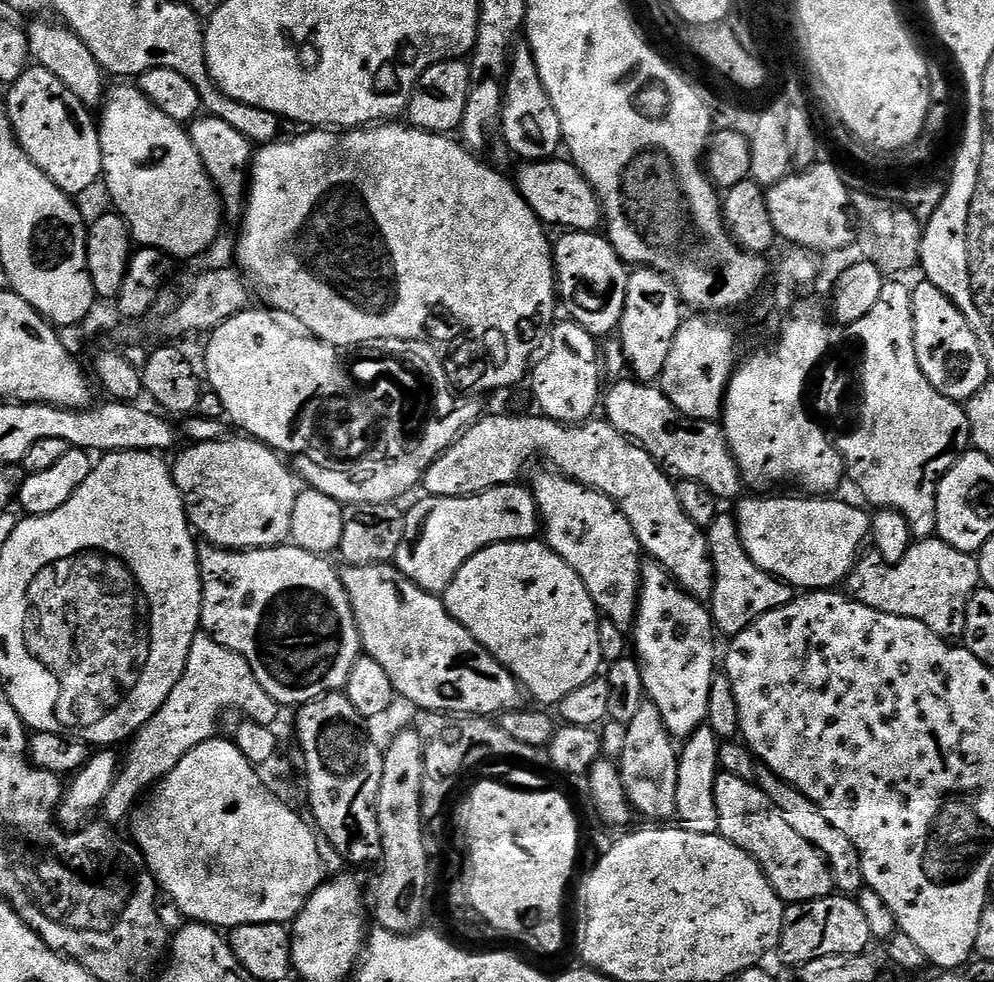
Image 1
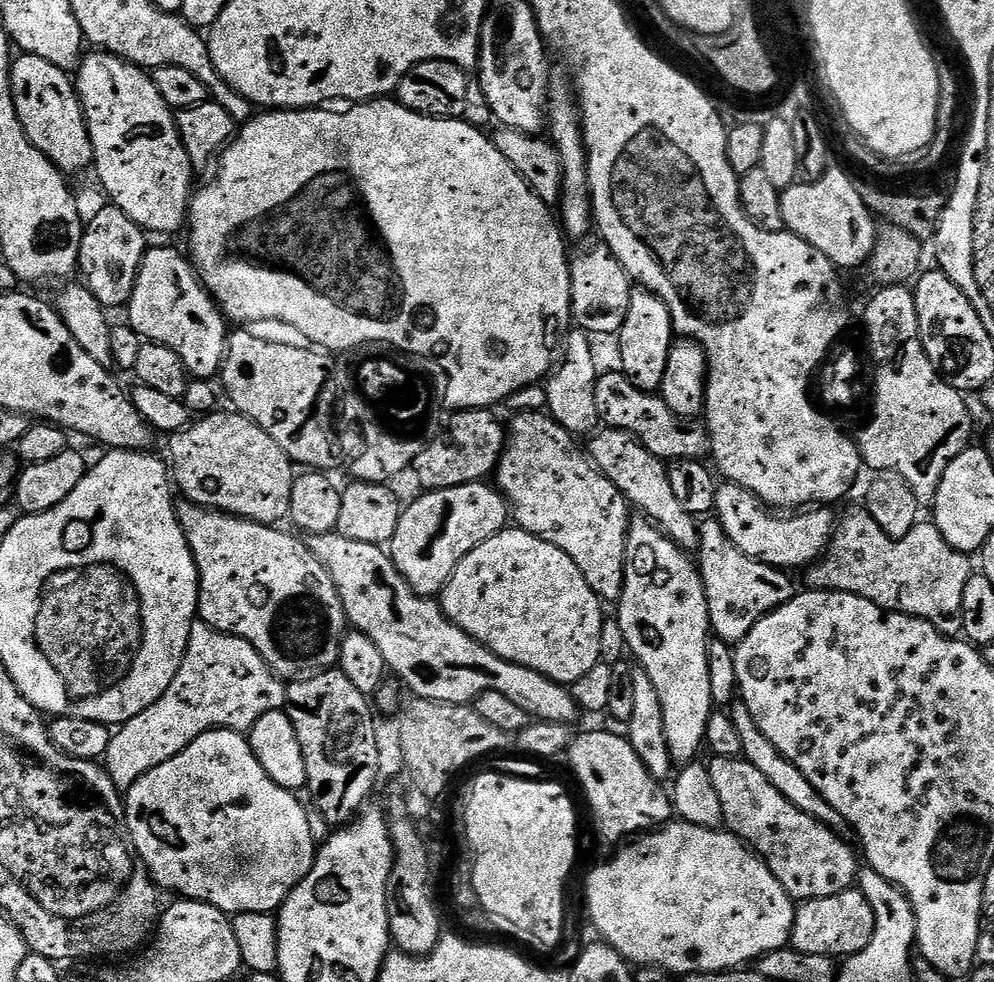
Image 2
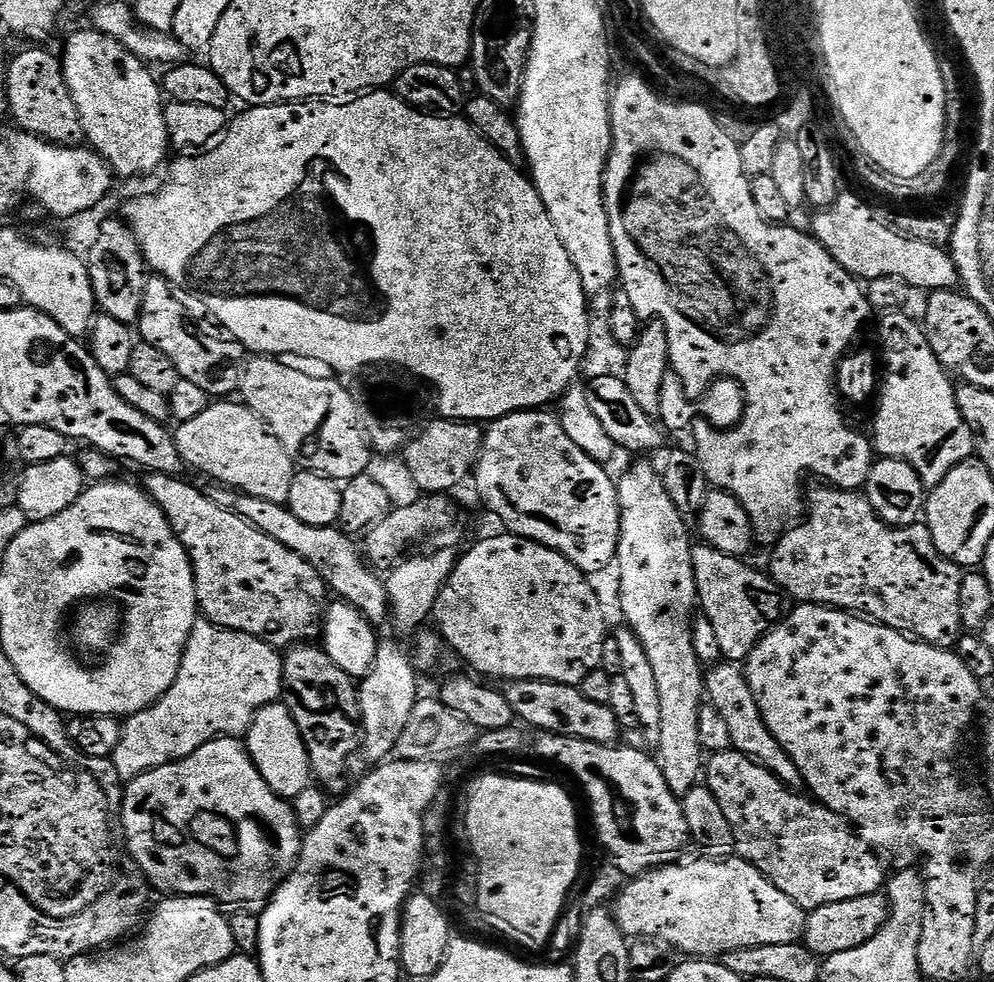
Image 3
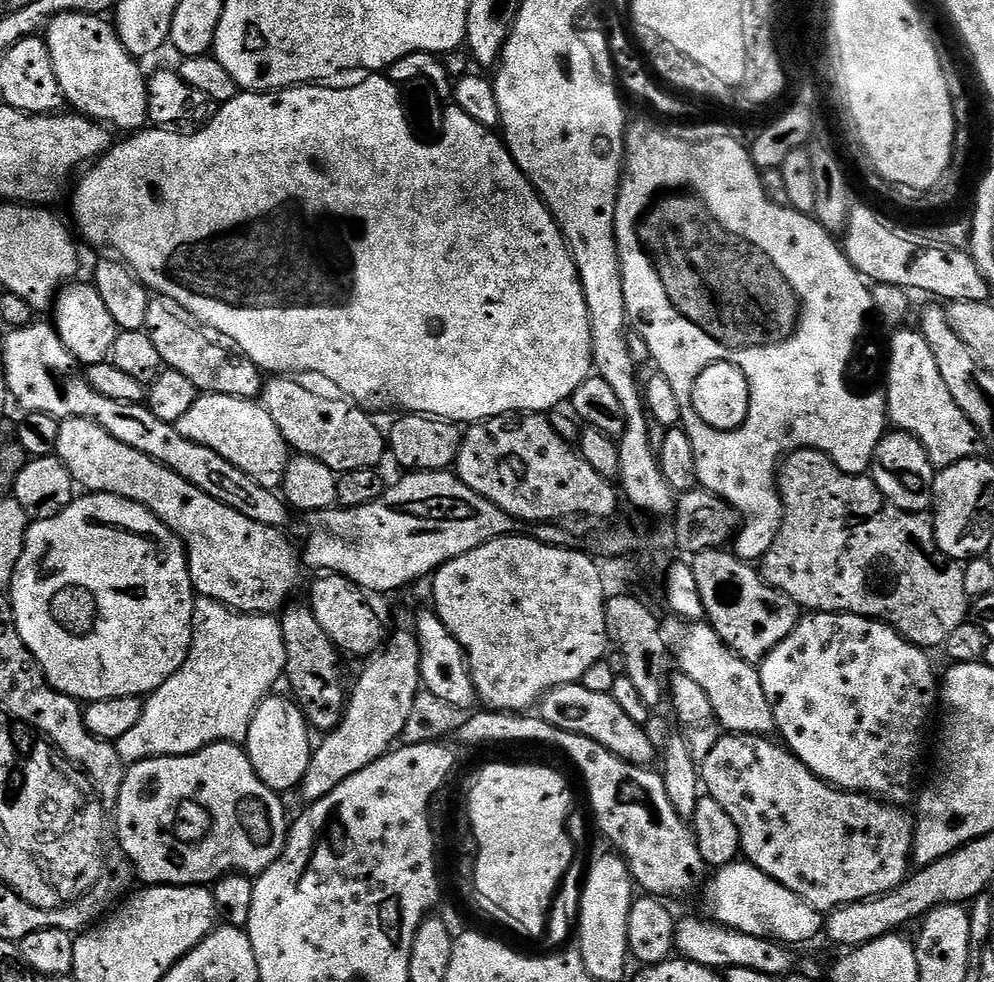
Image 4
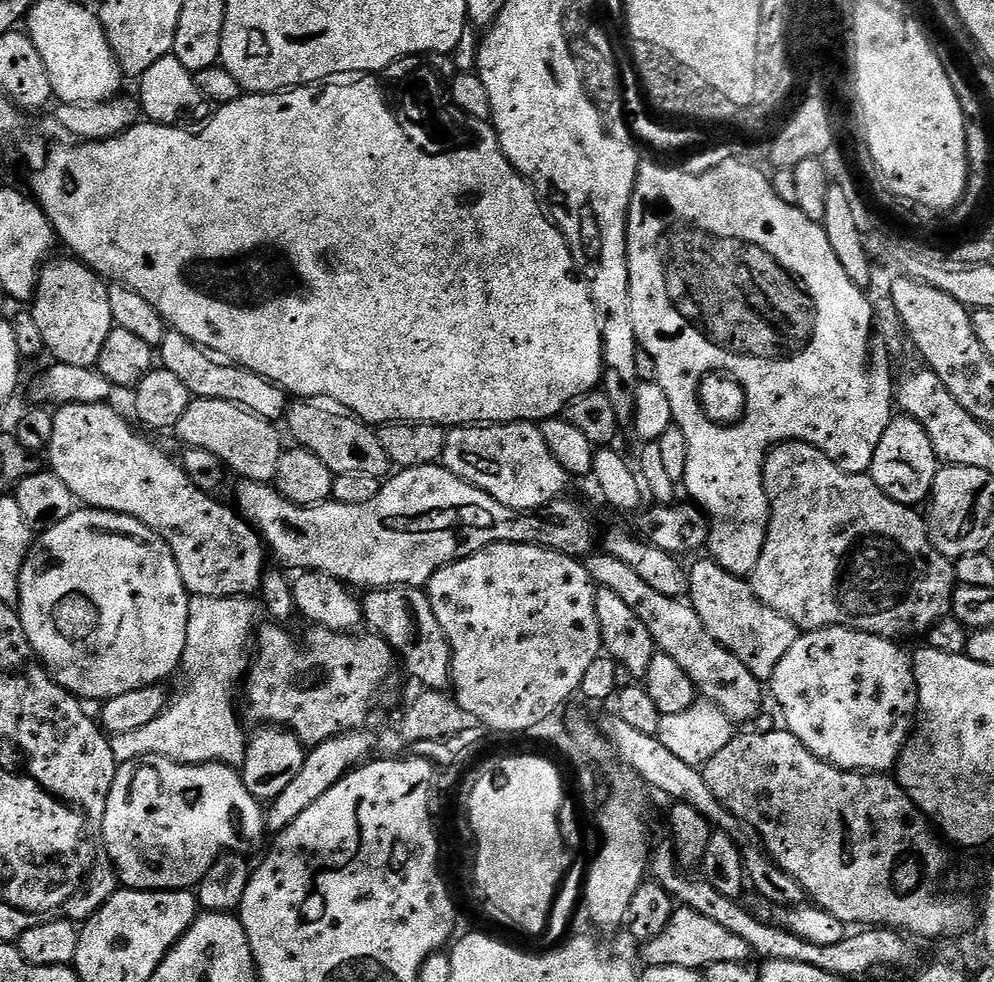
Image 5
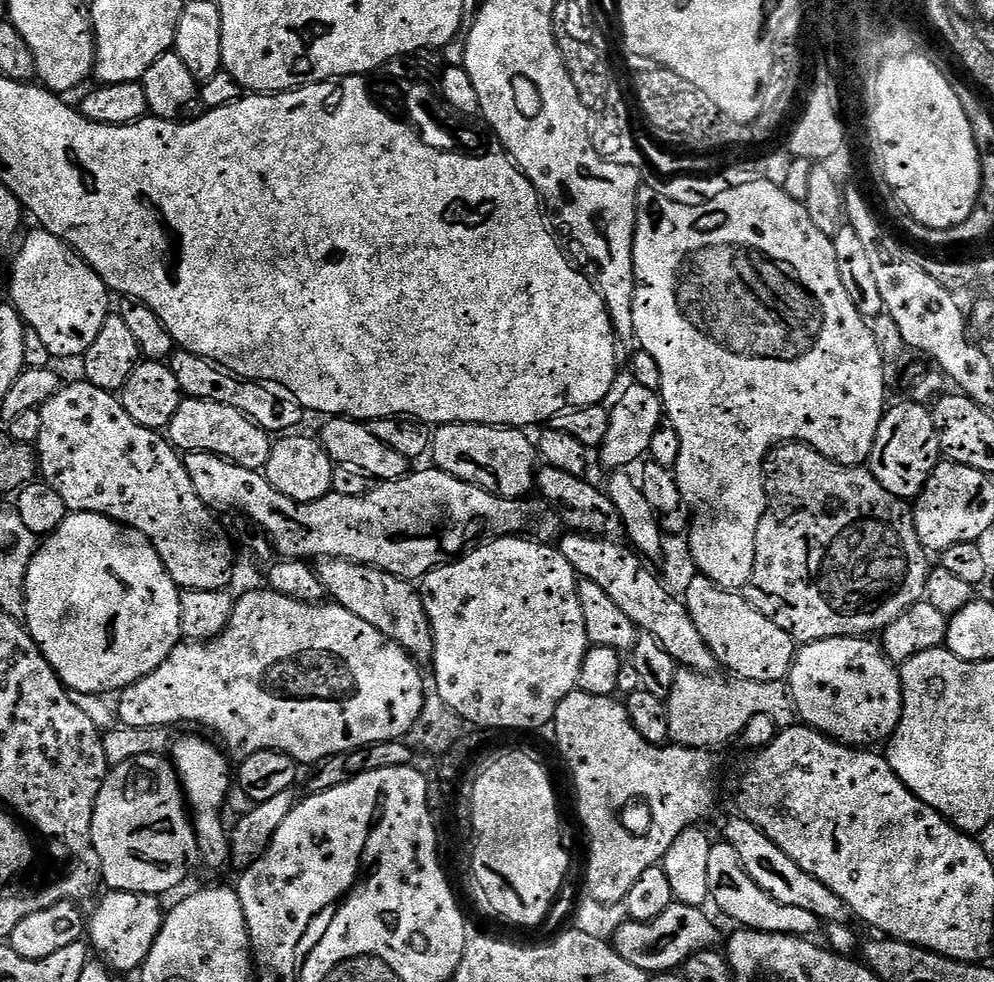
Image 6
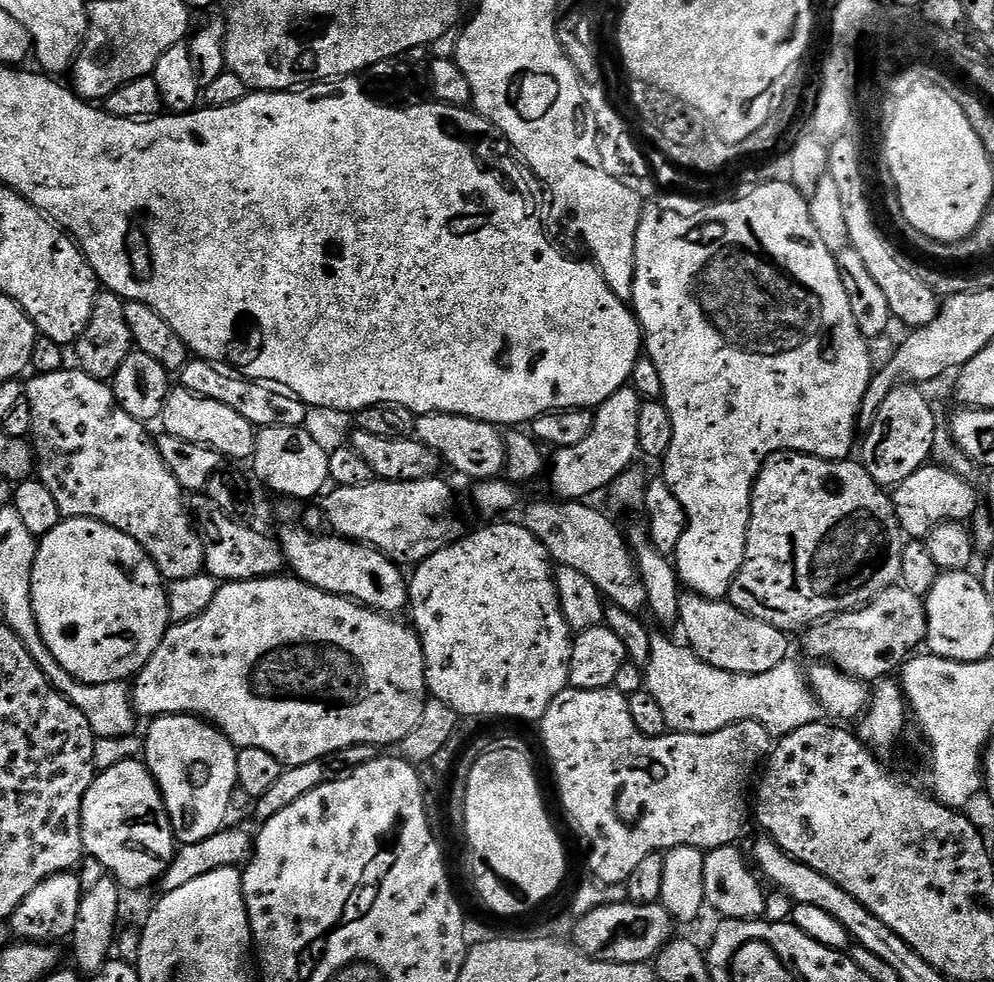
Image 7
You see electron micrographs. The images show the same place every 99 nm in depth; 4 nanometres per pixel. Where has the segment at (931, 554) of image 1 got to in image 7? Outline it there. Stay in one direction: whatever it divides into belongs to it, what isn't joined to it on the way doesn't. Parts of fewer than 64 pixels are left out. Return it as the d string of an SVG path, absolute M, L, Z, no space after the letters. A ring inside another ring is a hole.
M776 452L762 466L756 484L752 488L752 517L748 527L748 545L744 555L744 564L740 567L739 574L734 578L732 588L727 594L727 601L738 610L774 626L778 630L789 634L807 630L814 624L821 623L829 616L837 616L840 612L850 612L854 608L863 608L865 604L877 600L887 588L897 587L901 583L903 566L901 560L906 545L906 533L900 525L896 507L892 504L892 497L879 484L870 478L863 463L855 459L823 460L817 456L808 456L804 452Z

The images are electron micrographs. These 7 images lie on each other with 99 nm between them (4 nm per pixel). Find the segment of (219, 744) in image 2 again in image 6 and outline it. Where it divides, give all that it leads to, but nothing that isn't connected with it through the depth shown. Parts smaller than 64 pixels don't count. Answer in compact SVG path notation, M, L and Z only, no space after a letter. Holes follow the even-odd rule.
M163 755L136 756L115 765L104 780L94 806L92 841L98 850L102 880L113 892L172 892L188 876L188 871L202 856L196 831L192 827L190 809L176 769Z

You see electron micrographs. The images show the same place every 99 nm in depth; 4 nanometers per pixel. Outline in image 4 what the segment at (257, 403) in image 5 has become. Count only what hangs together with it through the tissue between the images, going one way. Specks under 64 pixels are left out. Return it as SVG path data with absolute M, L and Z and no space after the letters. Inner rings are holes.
M153 295L149 299L144 331L148 333L150 342L154 342L158 354L162 354L165 369L182 374L188 381L194 382L197 393L237 396L243 400L256 400L263 393L266 376L261 368L239 354L231 356L223 343L211 344L208 341L209 333L201 330L172 298Z

